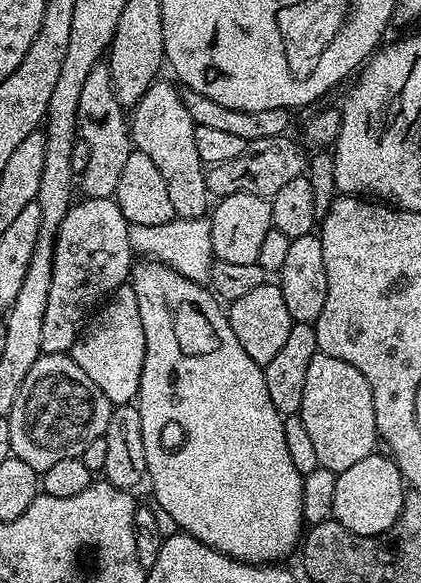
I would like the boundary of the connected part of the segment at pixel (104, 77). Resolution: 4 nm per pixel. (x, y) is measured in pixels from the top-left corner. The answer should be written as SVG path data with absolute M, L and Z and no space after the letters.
M107 63L96 64L94 70L90 70L90 74L87 75L86 83L82 85L76 115L76 131L79 139L84 140L88 147L86 170L78 174L78 188L79 191L80 188L84 191L85 197L115 197L118 178L122 178L122 170L126 167L126 158L130 158L134 150L129 123L125 105L120 104L114 94Z

